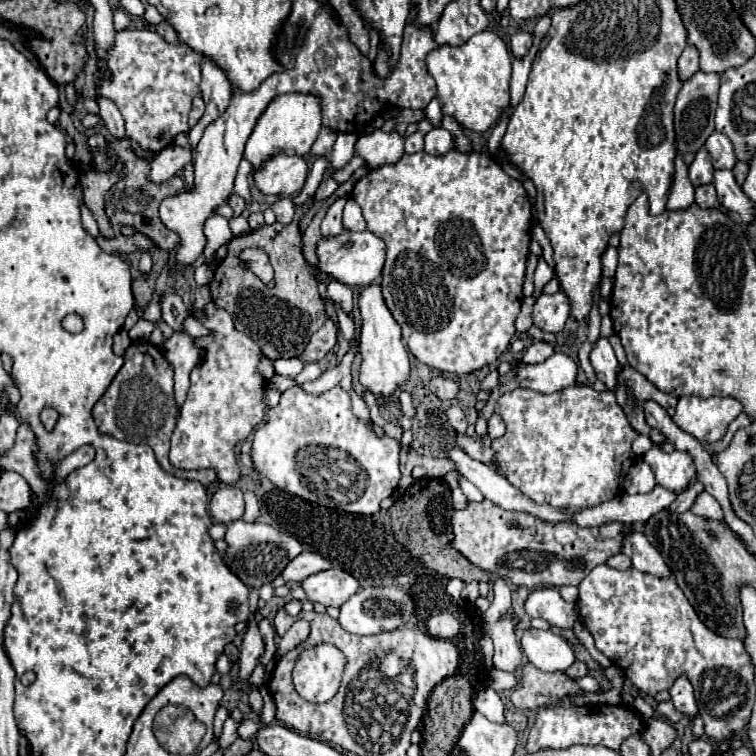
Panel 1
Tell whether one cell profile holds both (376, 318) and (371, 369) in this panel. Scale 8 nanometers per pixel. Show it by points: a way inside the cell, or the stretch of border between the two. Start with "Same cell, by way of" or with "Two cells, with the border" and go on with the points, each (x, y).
Same cell, by way of (380, 343)

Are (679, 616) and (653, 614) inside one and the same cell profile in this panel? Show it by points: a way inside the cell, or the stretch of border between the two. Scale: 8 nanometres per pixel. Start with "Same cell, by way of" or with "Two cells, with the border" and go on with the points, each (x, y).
Same cell, by way of (673, 614)

